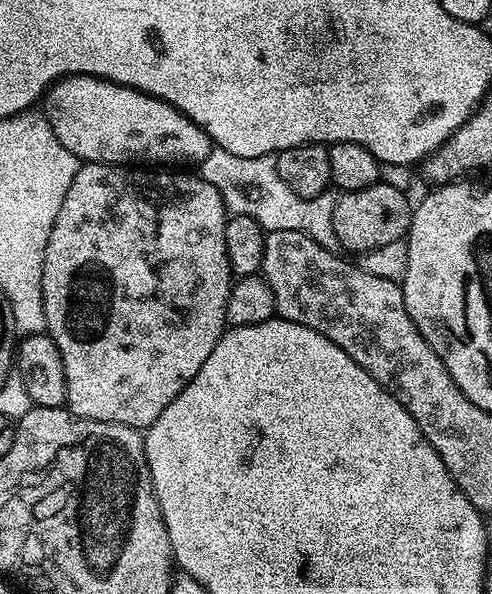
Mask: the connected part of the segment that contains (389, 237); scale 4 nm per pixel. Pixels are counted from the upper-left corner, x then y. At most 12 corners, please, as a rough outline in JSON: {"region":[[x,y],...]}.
{"region":[[387,180],[341,193],[336,241],[363,256],[407,235],[413,209]]}

